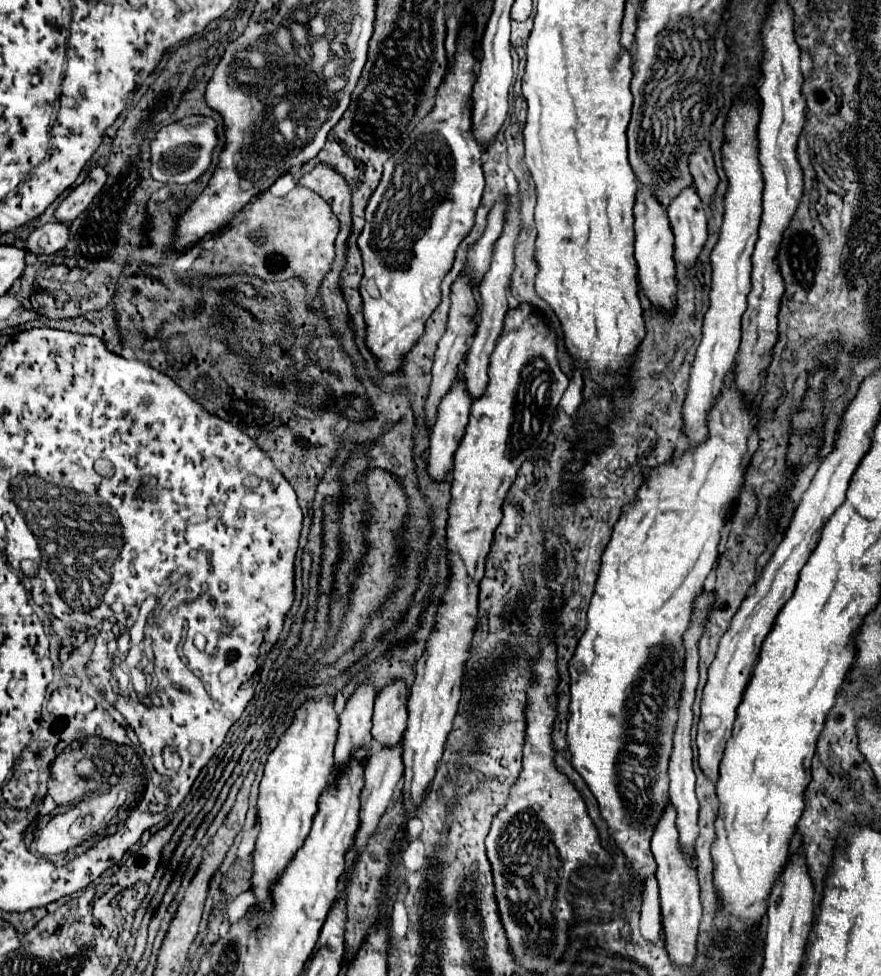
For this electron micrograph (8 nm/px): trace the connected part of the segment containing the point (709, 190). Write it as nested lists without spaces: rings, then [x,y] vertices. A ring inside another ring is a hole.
[[[709,140],[705,142],[705,146],[701,150],[697,150],[697,154],[693,154],[693,174],[695,174],[695,192],[701,198],[701,202],[705,206],[709,206],[715,196],[717,184],[719,184],[719,176],[713,164],[713,154],[709,150]]]

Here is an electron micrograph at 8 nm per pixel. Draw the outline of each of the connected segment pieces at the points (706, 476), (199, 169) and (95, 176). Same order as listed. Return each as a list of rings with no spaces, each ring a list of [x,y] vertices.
[[[733,372],[729,374],[727,382],[725,382],[725,390],[721,392],[721,398],[717,398],[715,408],[709,412],[709,438],[705,444],[695,446],[695,448],[679,448],[675,452],[675,458],[659,468],[653,470],[645,470],[645,484],[641,486],[641,492],[637,494],[637,500],[631,502],[629,508],[623,510],[621,520],[615,526],[613,538],[607,544],[603,556],[601,556],[601,570],[599,570],[599,578],[595,584],[595,594],[591,598],[589,610],[587,610],[587,628],[577,644],[577,650],[569,662],[569,674],[571,674],[571,704],[569,704],[569,728],[567,728],[567,744],[571,750],[571,764],[573,768],[583,776],[583,780],[587,782],[591,794],[595,796],[595,800],[599,802],[599,810],[601,816],[605,818],[609,832],[613,834],[613,838],[617,840],[617,846],[625,852],[627,856],[627,866],[629,870],[635,874],[629,892],[631,894],[639,894],[643,888],[643,882],[649,874],[655,872],[655,858],[651,854],[649,848],[649,840],[651,834],[655,830],[657,820],[661,818],[663,810],[665,810],[665,802],[667,802],[667,792],[669,792],[669,776],[667,776],[667,764],[669,764],[669,750],[671,746],[671,736],[673,736],[673,726],[677,722],[677,702],[681,696],[681,680],[683,680],[683,642],[681,642],[681,634],[689,628],[689,618],[691,618],[691,608],[693,608],[693,600],[697,598],[697,592],[703,592],[703,582],[709,576],[709,572],[713,570],[717,558],[719,558],[719,530],[723,526],[723,522],[729,518],[733,502],[739,494],[739,488],[743,486],[743,478],[745,478],[745,470],[741,468],[741,462],[747,454],[747,438],[749,434],[755,430],[753,426],[753,416],[751,410],[749,414],[741,414],[741,402],[737,402],[737,396],[733,394],[733,386],[729,386],[729,382],[733,380]]]
[[[189,116],[169,126],[163,126],[151,142],[151,176],[157,182],[189,184],[195,182],[211,162],[211,152],[217,146],[215,120],[205,116]]]
[[[99,166],[93,168],[93,170],[87,174],[85,182],[79,184],[79,186],[59,204],[59,208],[55,210],[55,220],[61,222],[61,224],[63,224],[63,222],[73,222],[73,218],[77,218],[77,216],[91,204],[91,200],[99,194],[99,190],[103,188],[105,180],[107,180],[105,170],[99,168]]]

